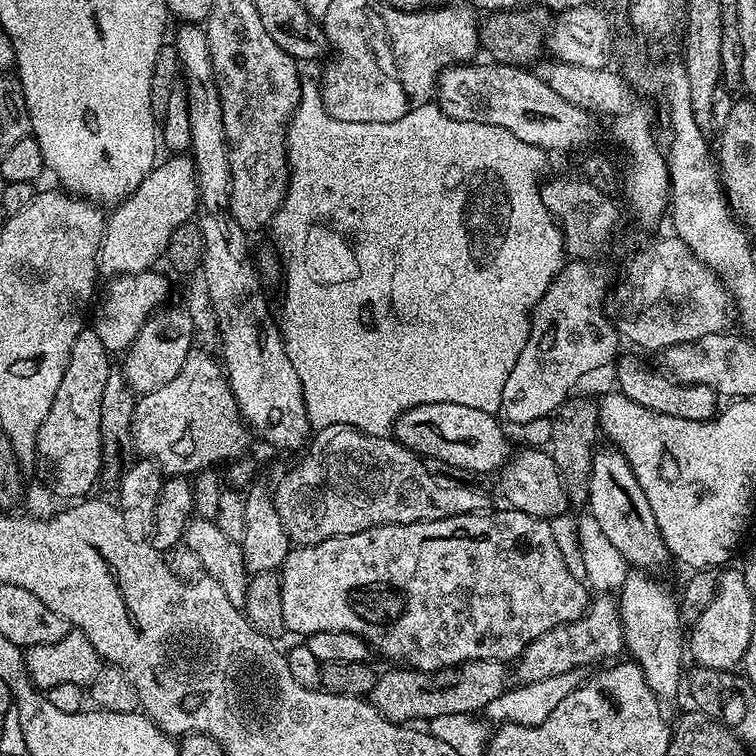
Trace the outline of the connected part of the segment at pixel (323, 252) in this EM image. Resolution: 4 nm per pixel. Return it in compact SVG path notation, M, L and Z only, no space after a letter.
M305 83L301 87L300 105L297 106L296 113L292 115L292 120L288 123L288 166L290 169L288 192L284 195L282 206L272 219L270 233L272 232L273 238L276 239L280 248L280 256L284 259L284 305L280 308L280 316L278 312L280 337L284 339L286 354L290 358L290 362L294 362L294 370L298 370L298 378L302 382L304 391L308 423L313 429L319 430L326 426L345 424L351 428L357 428L358 431L364 432L368 436L388 436L393 431L396 419L400 417L401 412L410 410L414 406L422 406L426 402L458 402L458 406L474 406L474 410L486 410L493 414L500 412L502 386L506 386L506 378L510 378L510 370L514 370L514 366L518 362L518 354L522 354L528 341L528 331L532 328L532 309L546 294L546 290L555 280L566 260L561 225L544 205L542 195L540 175L543 174L548 160L550 160L549 153L544 149L534 146L530 142L522 142L522 138L516 138L510 130L502 130L502 126L490 126L482 122L455 120L447 116L432 102L411 108L405 116L394 122L342 122L324 109L319 87L315 83Z

